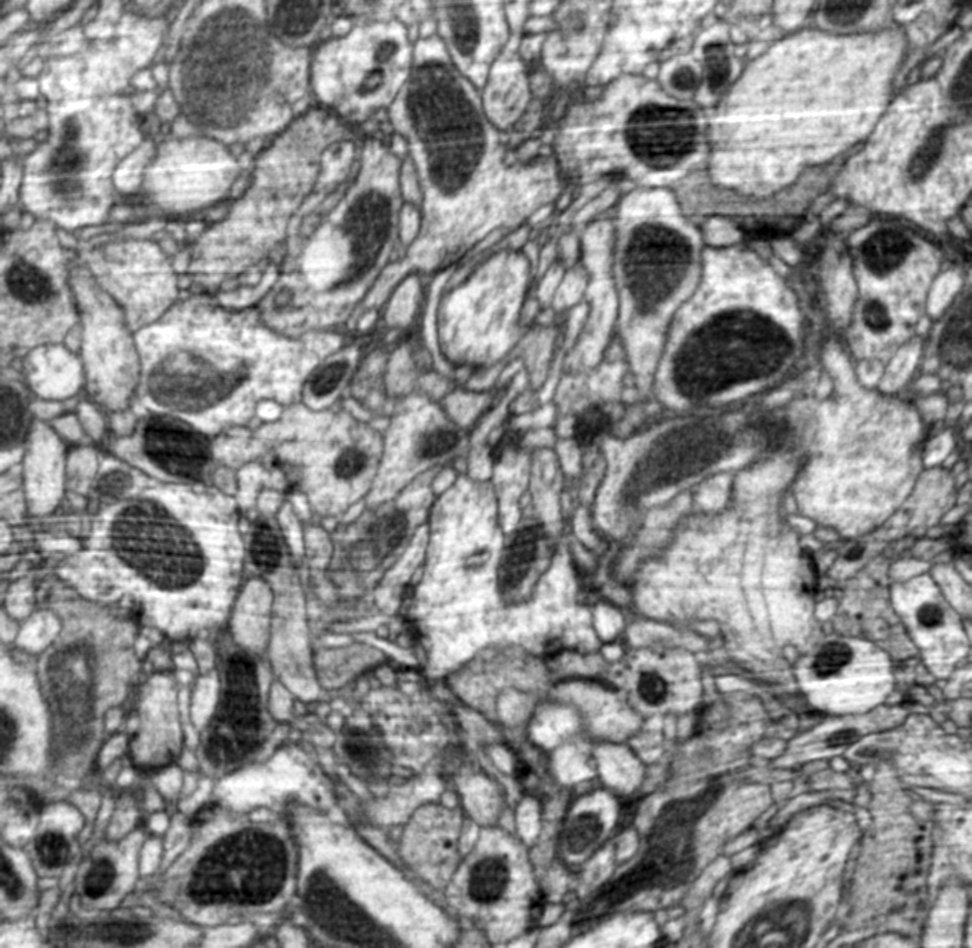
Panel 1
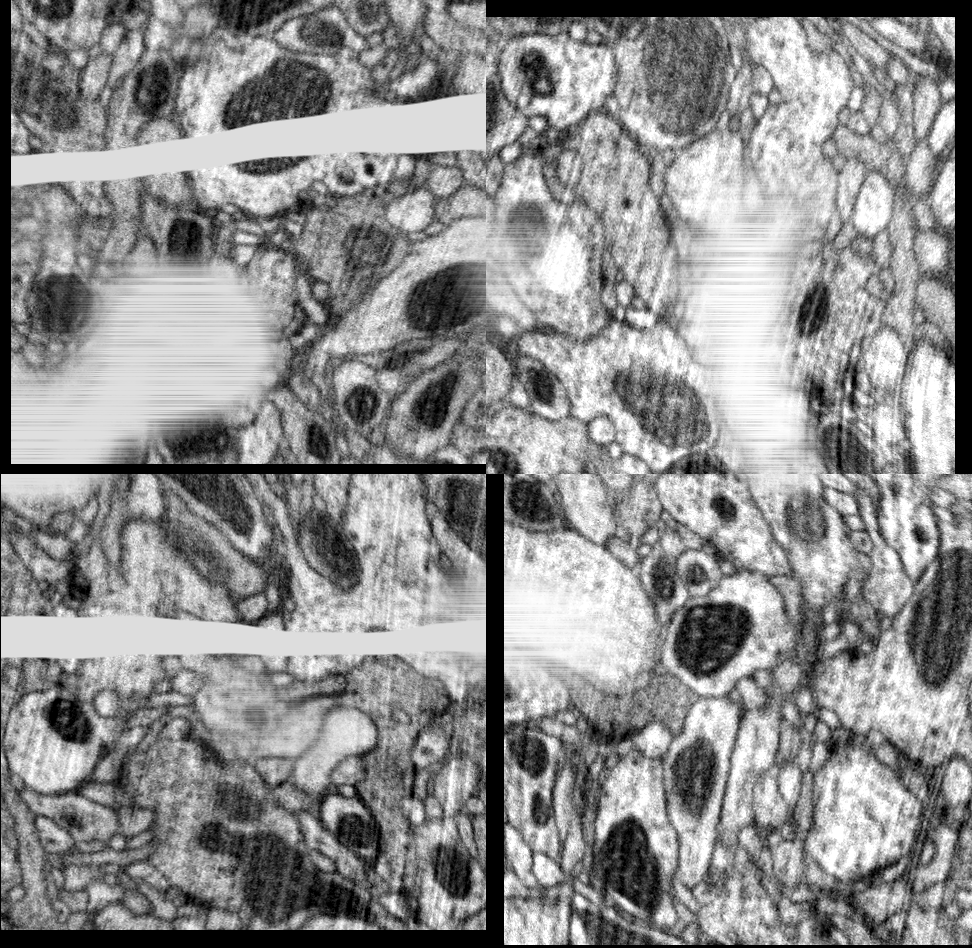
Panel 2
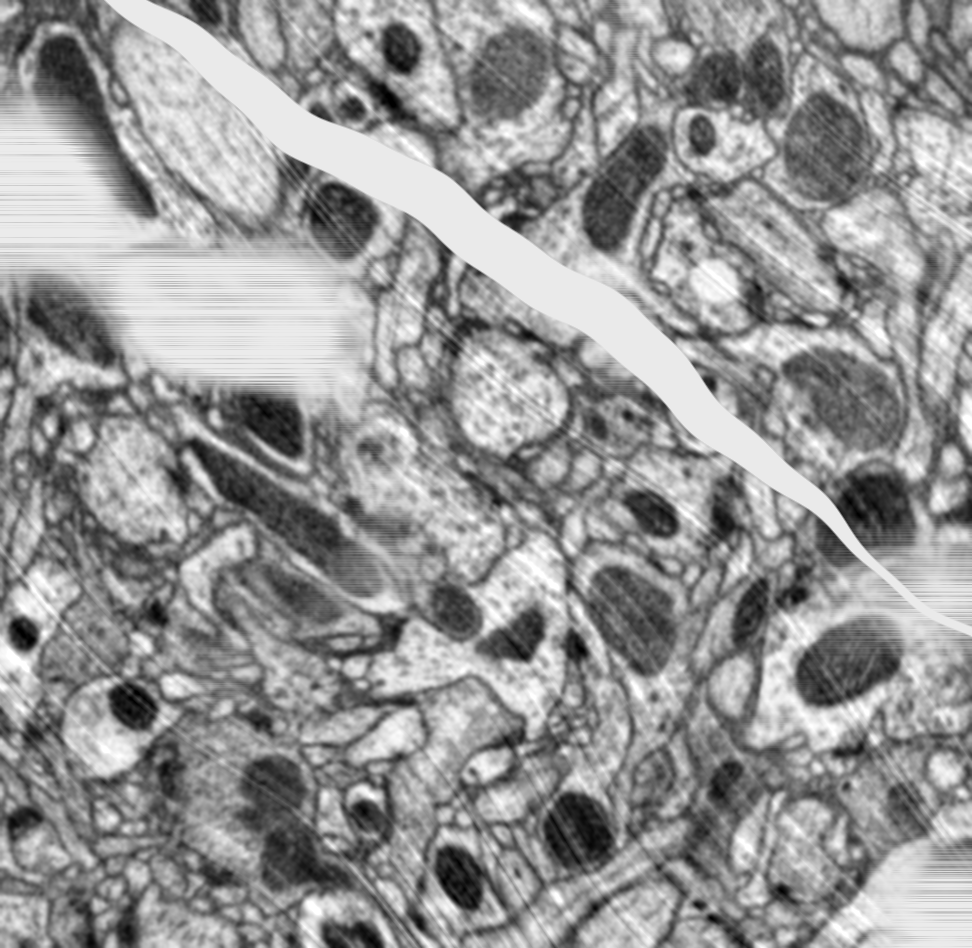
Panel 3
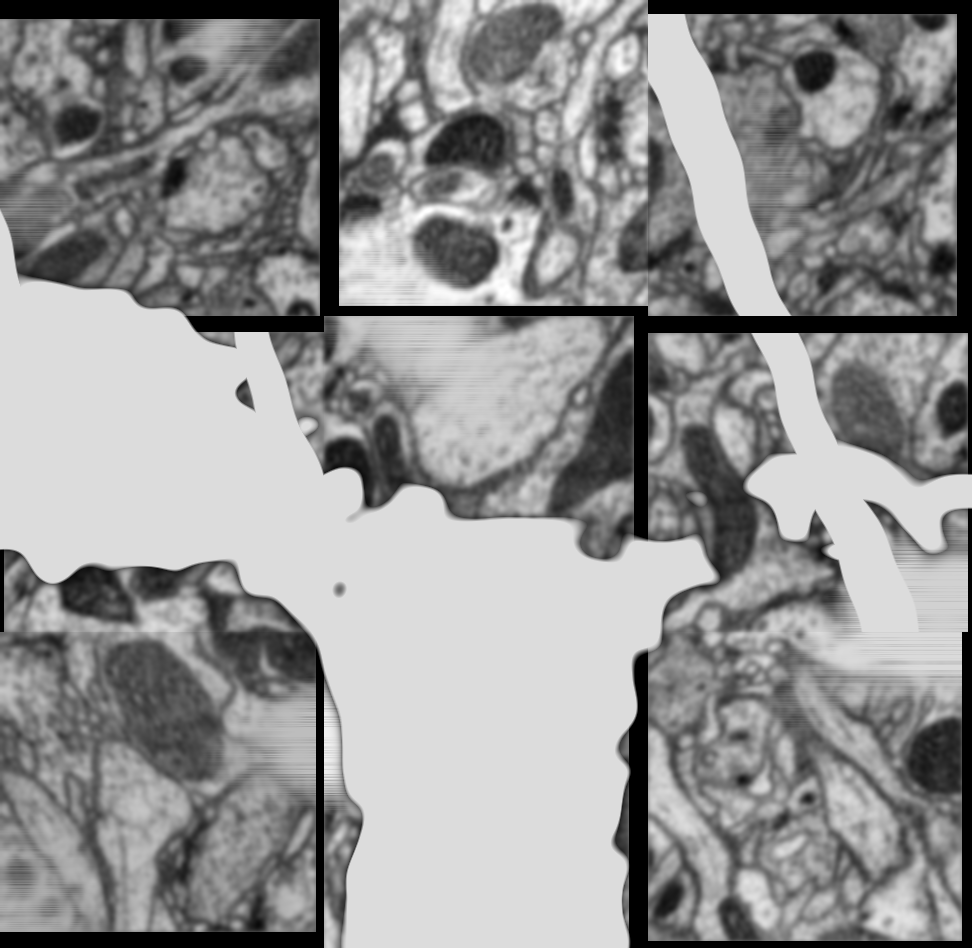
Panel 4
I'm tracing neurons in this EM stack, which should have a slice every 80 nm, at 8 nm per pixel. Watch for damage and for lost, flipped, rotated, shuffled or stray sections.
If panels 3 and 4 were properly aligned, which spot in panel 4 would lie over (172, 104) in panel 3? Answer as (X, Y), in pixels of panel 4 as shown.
(520, 389)

